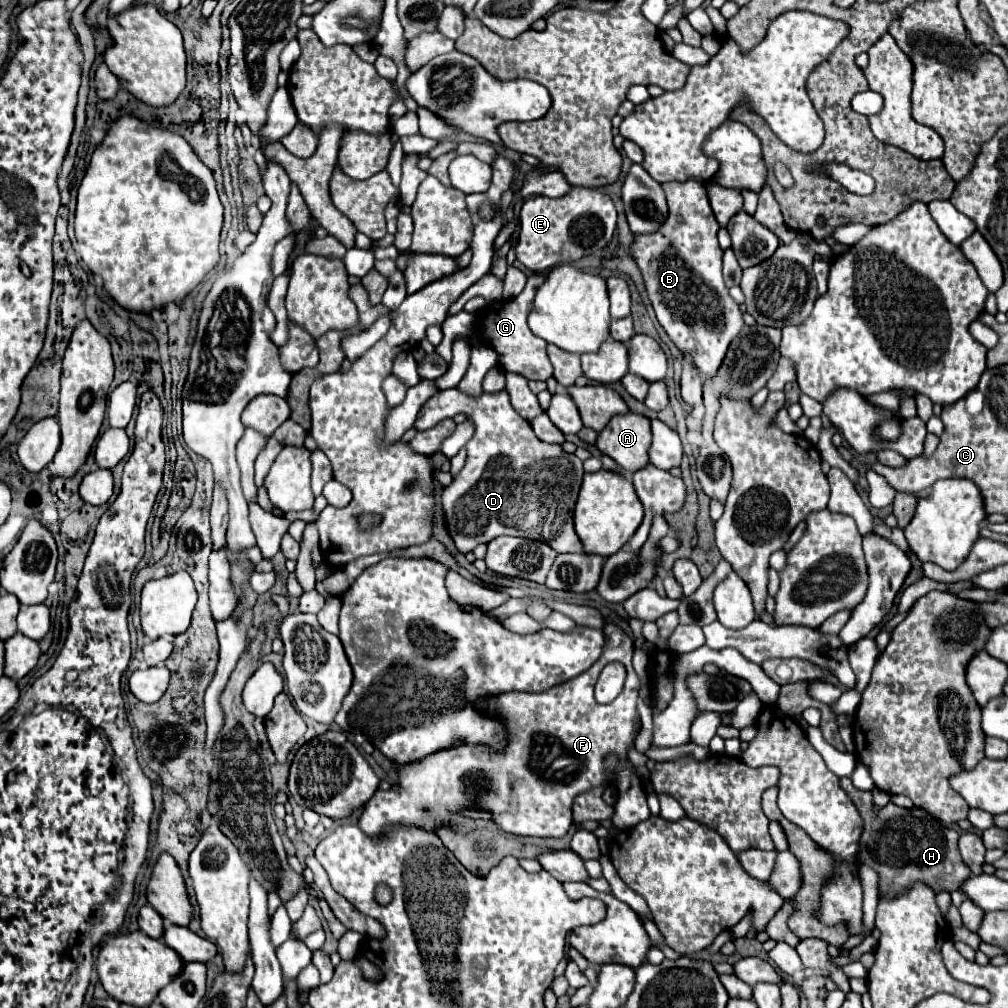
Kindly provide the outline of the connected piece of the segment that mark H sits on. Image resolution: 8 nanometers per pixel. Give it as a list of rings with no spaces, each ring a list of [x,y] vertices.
[[[860,790],[858,796],[850,796],[864,818],[864,834],[860,840],[860,862],[872,866],[880,874],[880,894],[902,894],[912,882],[928,882],[934,892],[952,892],[972,872],[960,858],[958,832],[942,826],[936,818],[924,814],[918,808],[900,808],[888,802],[876,816],[872,812],[872,794]]]

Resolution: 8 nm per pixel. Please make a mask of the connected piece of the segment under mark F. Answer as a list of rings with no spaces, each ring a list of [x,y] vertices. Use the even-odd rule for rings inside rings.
[[[612,624],[604,626],[606,641],[602,658],[584,674],[560,684],[552,686],[544,692],[518,692],[518,694],[502,694],[498,698],[486,699],[478,702],[480,710],[488,716],[502,720],[506,728],[507,745],[504,752],[488,752],[486,746],[468,746],[460,744],[452,750],[444,750],[440,754],[432,754],[432,758],[424,758],[414,766],[398,766],[400,784],[392,790],[384,792],[378,790],[370,802],[364,806],[364,814],[358,826],[368,836],[380,836],[392,826],[420,826],[436,832],[436,826],[448,826],[450,814],[462,814],[464,808],[476,806],[478,810],[488,810],[494,816],[494,822],[512,834],[518,836],[540,836],[540,838],[562,838],[572,824],[572,800],[604,782],[604,756],[618,754],[620,762],[616,766],[614,776],[618,778],[618,801],[614,805],[612,822],[619,822],[619,826],[633,828],[642,820],[650,816],[650,808],[646,802],[645,783],[636,776],[636,768],[626,762],[626,750],[634,742],[634,714],[636,714],[636,700],[640,692],[638,676],[632,668],[632,640]],[[606,662],[620,662],[626,668],[626,682],[620,696],[610,704],[598,704],[594,700],[594,684],[598,674]]]

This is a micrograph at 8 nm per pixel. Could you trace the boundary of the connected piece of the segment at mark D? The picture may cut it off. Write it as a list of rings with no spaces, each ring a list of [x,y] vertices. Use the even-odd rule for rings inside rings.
[[[458,388],[436,392],[432,398],[428,398],[422,408],[420,416],[414,422],[416,430],[427,430],[435,426],[444,418],[453,418],[456,414],[464,414],[466,420],[474,424],[474,436],[466,444],[468,458],[464,468],[454,476],[452,484],[442,488],[442,508],[444,508],[444,522],[448,528],[448,534],[452,536],[456,550],[462,554],[472,552],[478,544],[488,544],[496,536],[508,534],[508,536],[524,536],[530,540],[544,542],[552,546],[556,552],[582,552],[582,542],[578,540],[578,534],[574,532],[572,514],[574,504],[578,498],[578,490],[582,484],[582,460],[578,460],[574,454],[566,454],[558,444],[546,444],[540,442],[532,426],[520,418],[516,412],[512,412],[512,404],[508,398],[508,392],[482,392],[480,396],[468,396],[460,392]]]

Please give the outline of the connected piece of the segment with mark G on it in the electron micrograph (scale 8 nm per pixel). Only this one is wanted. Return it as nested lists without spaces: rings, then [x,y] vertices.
[[[532,274],[526,282],[526,288],[520,292],[520,296],[512,300],[502,300],[500,306],[498,302],[488,304],[476,314],[476,330],[482,336],[482,340],[488,342],[492,350],[498,354],[500,368],[504,372],[520,374],[526,380],[548,380],[552,376],[552,364],[548,362],[548,356],[546,356],[546,342],[534,336],[526,322],[528,310],[532,308],[532,298],[536,290],[542,286],[542,282],[544,282],[544,276]]]

